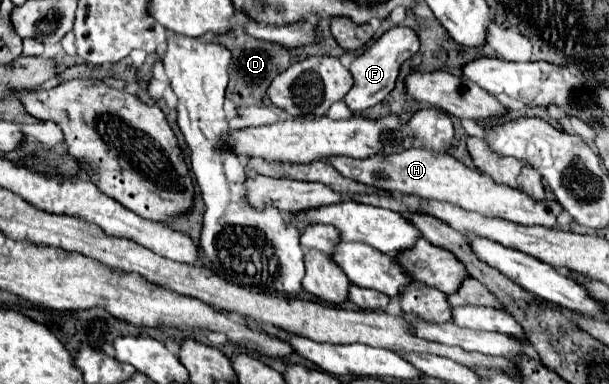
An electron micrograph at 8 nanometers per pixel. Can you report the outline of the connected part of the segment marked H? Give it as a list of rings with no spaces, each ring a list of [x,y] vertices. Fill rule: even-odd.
[[[425,148],[405,150],[403,154],[391,154],[391,156],[375,154],[363,160],[329,158],[329,162],[345,178],[351,178],[355,182],[361,182],[379,190],[387,190],[393,194],[413,194],[413,196],[419,196],[421,200],[439,200],[439,202],[445,202],[451,196],[451,204],[469,212],[477,212],[489,218],[503,218],[503,220],[525,224],[525,226],[557,228],[557,216],[561,212],[561,206],[555,200],[537,202],[519,190],[513,190],[509,186],[499,186],[489,176],[469,170],[465,164],[461,164],[453,156],[451,156],[451,176],[443,158],[437,154],[431,154]]]

